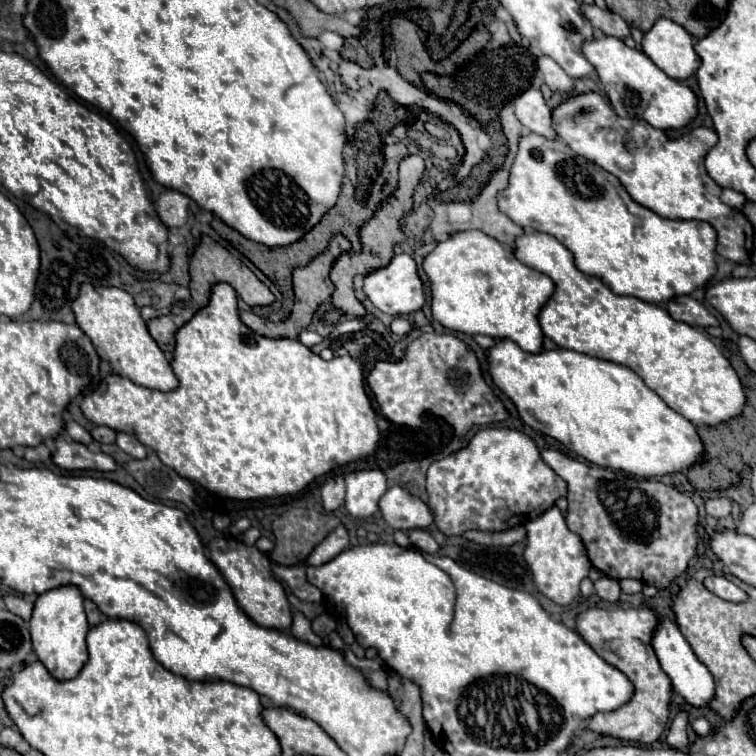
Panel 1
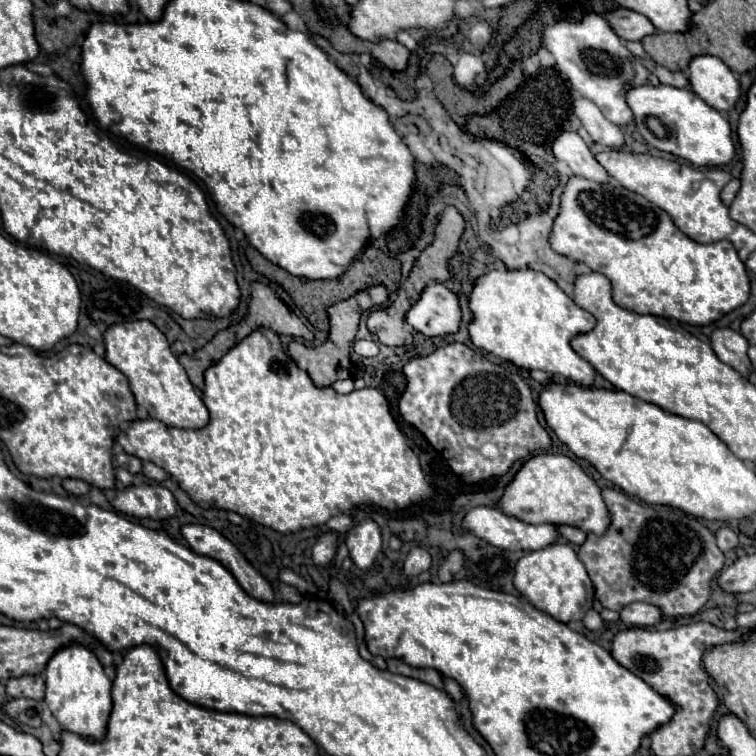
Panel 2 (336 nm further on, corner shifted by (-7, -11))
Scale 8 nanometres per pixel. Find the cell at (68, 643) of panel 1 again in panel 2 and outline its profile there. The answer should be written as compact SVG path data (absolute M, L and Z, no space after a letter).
M67 644L51 656L45 668L45 700L63 730L89 738L105 734L111 712L111 680L99 658L85 646Z

